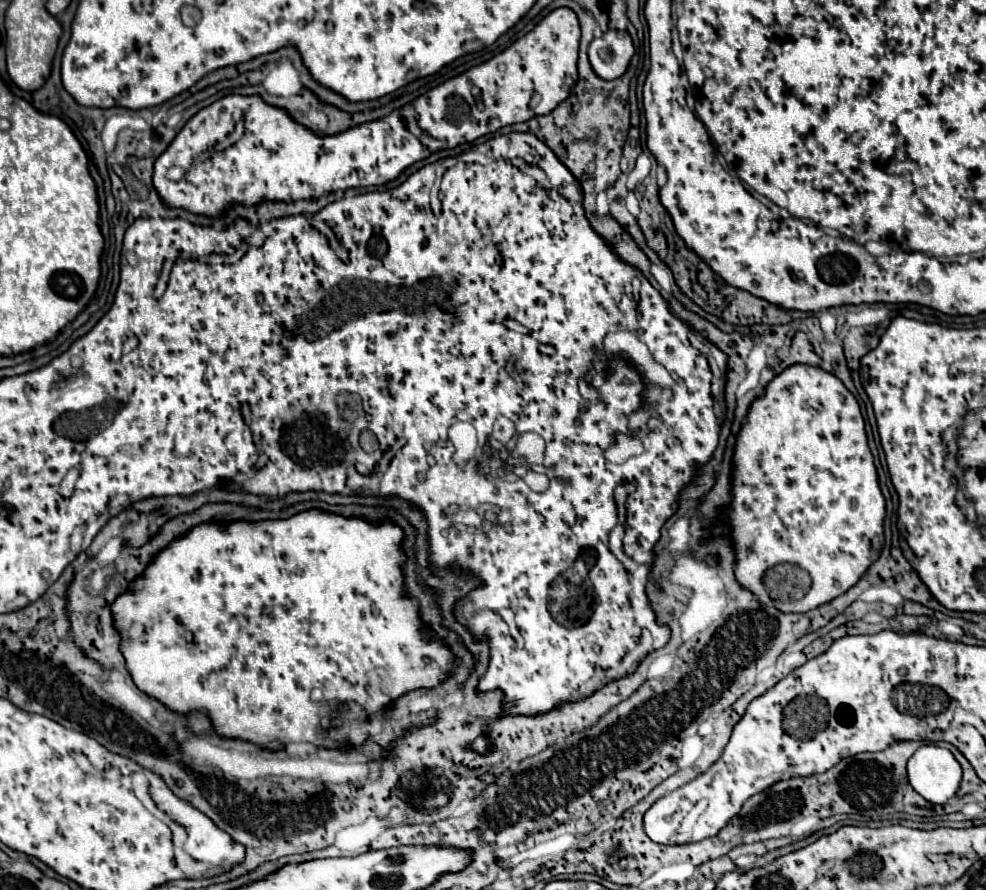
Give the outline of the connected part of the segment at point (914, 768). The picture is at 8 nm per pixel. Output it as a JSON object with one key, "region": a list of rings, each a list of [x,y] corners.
{"region":[[[939,745],[919,747],[907,763],[911,787],[927,801],[941,805],[955,797],[961,781],[961,765],[949,749]]]}

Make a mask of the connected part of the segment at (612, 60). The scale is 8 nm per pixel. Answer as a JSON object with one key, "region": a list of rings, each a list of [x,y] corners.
{"region":[[[605,31],[589,45],[589,61],[601,79],[617,79],[633,57],[633,41],[627,31]]]}

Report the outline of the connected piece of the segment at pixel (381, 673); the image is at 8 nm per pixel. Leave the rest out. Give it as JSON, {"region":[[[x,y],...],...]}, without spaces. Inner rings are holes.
{"region":[[[307,509],[289,519],[231,521],[231,523],[207,521],[193,527],[189,535],[181,535],[177,543],[169,543],[169,547],[165,547],[165,551],[161,551],[161,555],[157,555],[157,559],[153,559],[149,567],[145,567],[145,575],[141,575],[141,579],[133,579],[133,587],[127,587],[127,591],[117,597],[117,603],[113,603],[113,627],[121,631],[121,653],[125,657],[125,665],[131,673],[133,683],[143,693],[157,699],[161,705],[175,713],[189,715],[195,709],[207,711],[213,729],[217,731],[219,737],[249,741],[269,751],[279,751],[293,739],[331,739],[331,735],[323,727],[323,719],[327,719],[333,713],[335,709],[333,699],[337,695],[355,695],[357,703],[353,705],[351,721],[343,723],[341,731],[345,731],[355,745],[363,745],[369,739],[369,735],[373,735],[373,731],[365,731],[365,725],[369,725],[365,721],[373,717],[381,721],[383,715],[391,711],[393,701],[407,695],[409,691],[421,689],[417,685],[411,685],[411,681],[431,687],[441,685],[459,663],[459,657],[455,657],[447,645],[439,643],[437,633],[423,621],[419,613],[419,603],[405,591],[403,565],[407,561],[407,555],[401,547],[403,539],[405,539],[403,529],[389,519],[373,523],[363,517],[343,517],[337,513],[327,513],[323,509]],[[267,607],[273,607],[273,613],[265,613]],[[313,685],[321,689],[323,695],[320,690],[311,692]]]}

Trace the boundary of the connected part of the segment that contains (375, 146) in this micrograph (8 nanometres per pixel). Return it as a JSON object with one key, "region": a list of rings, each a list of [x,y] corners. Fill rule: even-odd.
{"region":[[[225,95],[195,113],[191,121],[187,121],[185,127],[175,135],[173,143],[157,157],[153,169],[153,185],[157,187],[161,199],[165,199],[165,207],[181,207],[195,215],[215,213],[215,217],[223,217],[231,205],[253,205],[265,201],[291,203],[293,199],[319,199],[339,189],[380,187],[397,179],[409,165],[429,157],[429,153],[429,147],[425,147],[419,137],[405,129],[397,111],[389,113],[383,119],[349,127],[349,131],[319,137],[313,135],[313,131],[305,131],[301,123],[293,123],[293,119],[289,119],[289,113],[283,107],[273,107],[261,97]],[[241,115],[245,115],[245,139],[241,139],[227,151],[213,151],[217,143],[223,143],[229,137]],[[173,165],[189,169],[181,181],[169,181],[165,177],[167,169]]]}

